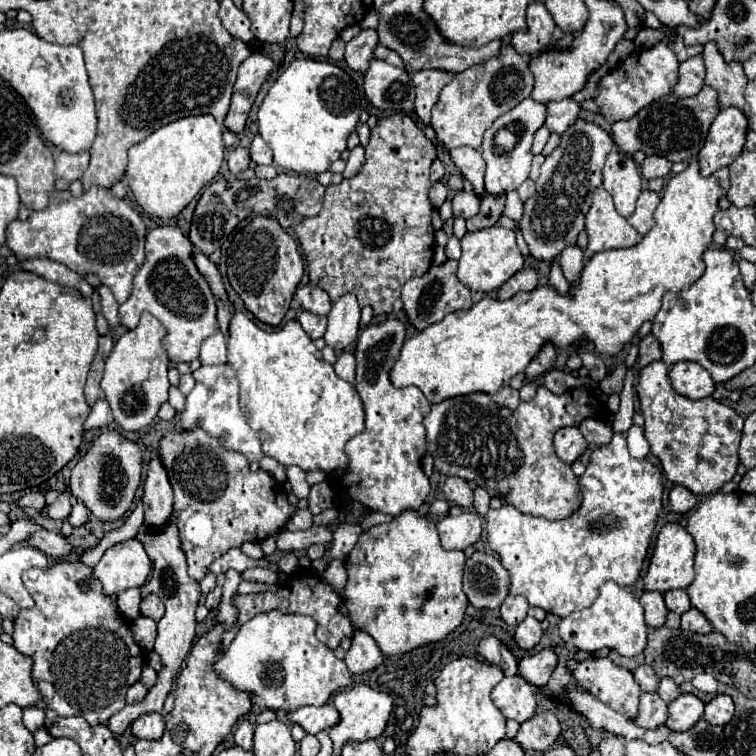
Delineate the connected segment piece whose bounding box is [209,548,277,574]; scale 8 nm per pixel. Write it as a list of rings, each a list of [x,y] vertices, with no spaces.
[[[231,548],[225,556],[221,556],[219,560],[215,560],[215,562],[209,566],[209,572],[221,574],[221,572],[227,572],[227,570],[230,569],[243,572],[243,570],[253,568],[253,566],[267,566],[267,568],[273,568],[273,570],[277,572],[277,564],[275,562],[270,562],[265,558],[261,560],[251,560],[251,558],[247,558],[239,548]]]

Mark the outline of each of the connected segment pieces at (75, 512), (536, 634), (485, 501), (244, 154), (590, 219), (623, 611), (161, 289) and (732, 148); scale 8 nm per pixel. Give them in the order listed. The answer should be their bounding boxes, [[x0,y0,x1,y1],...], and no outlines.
[[69,502,89,528],[515,616,543,650],[473,488,491,516],[227,146,251,174],[583,188,641,264],[559,580,647,658],[119,226,217,364],[697,106,749,176]]

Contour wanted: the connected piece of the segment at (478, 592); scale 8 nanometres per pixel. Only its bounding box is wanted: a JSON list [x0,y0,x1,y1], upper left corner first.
[463,552,511,608]

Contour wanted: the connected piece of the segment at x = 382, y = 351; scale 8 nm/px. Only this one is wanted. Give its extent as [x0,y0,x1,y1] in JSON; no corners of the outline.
[341,318,431,516]

